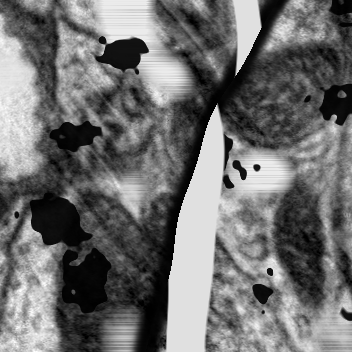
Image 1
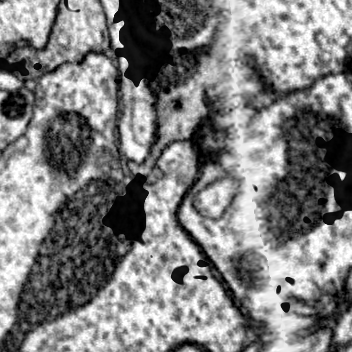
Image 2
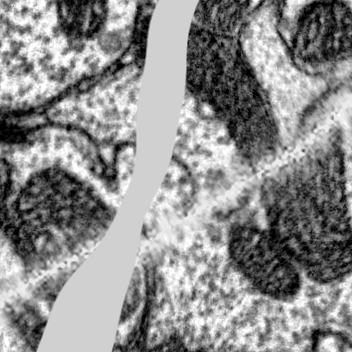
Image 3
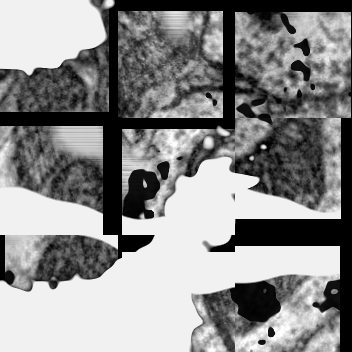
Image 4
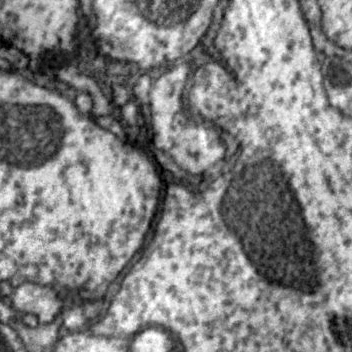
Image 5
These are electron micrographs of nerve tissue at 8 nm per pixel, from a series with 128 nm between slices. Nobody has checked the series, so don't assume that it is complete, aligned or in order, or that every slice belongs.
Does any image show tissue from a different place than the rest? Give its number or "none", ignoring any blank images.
1

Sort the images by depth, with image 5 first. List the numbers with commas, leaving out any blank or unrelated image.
5, 2, 4, 3

